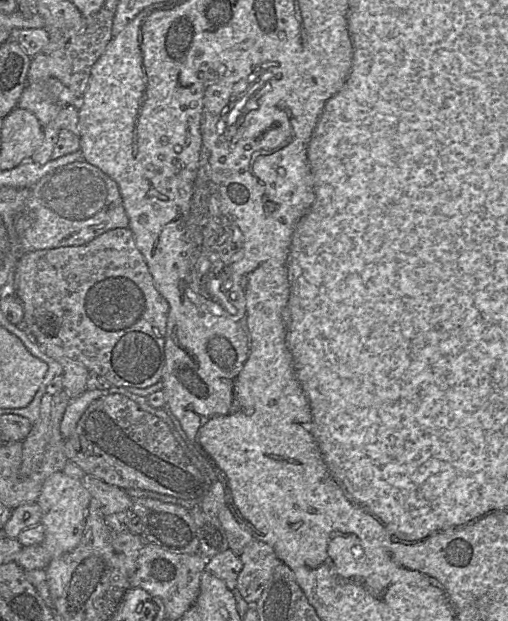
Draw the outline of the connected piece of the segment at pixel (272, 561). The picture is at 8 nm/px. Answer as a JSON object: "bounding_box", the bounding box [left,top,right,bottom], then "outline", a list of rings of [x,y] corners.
{"bounding_box":[233,539,281,605],"outline":[[[256,539],[244,548],[239,559],[243,567],[233,592],[254,605],[281,561],[268,544]]]}

